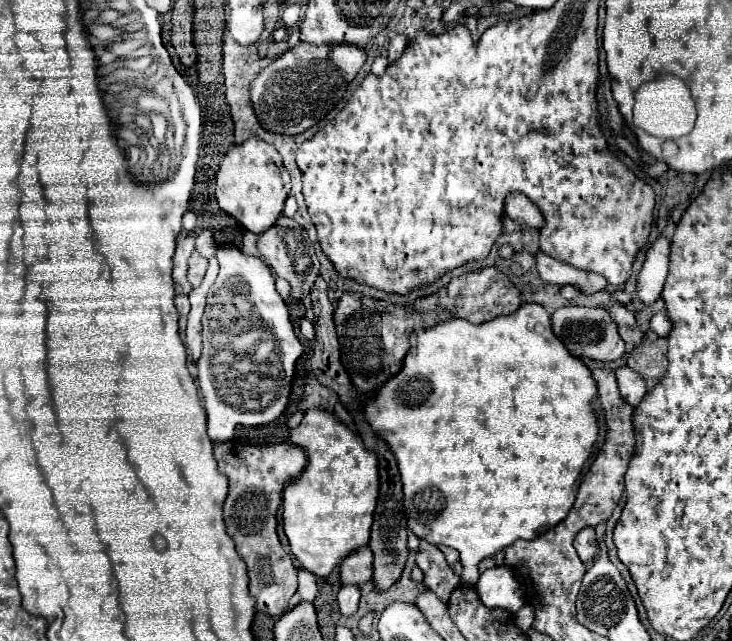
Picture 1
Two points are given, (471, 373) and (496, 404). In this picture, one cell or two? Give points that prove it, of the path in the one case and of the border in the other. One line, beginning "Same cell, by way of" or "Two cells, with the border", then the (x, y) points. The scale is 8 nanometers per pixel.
Same cell, by way of (476, 390), (496, 398)

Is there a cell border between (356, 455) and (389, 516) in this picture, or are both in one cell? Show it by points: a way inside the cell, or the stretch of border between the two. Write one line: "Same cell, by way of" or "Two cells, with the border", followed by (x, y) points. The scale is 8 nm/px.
Two cells, with the border (358, 434), (361, 436), (365, 447), (372, 451), (378, 459), (380, 487), (368, 546)

